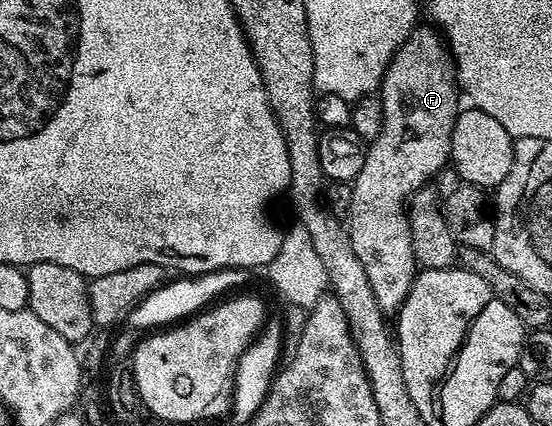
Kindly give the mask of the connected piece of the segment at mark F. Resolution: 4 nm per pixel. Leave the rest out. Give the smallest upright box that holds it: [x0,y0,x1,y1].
[346,27,461,314]

